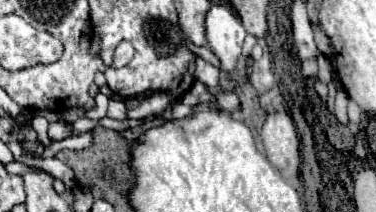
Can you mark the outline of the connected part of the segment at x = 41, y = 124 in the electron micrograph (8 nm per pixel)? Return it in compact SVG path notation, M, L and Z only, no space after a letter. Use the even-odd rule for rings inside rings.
M37 115L31 120L30 125L39 131L39 141L41 141L45 147L49 147L51 141L47 139L48 121L44 117L41 117L41 115Z

